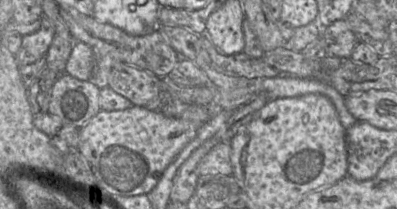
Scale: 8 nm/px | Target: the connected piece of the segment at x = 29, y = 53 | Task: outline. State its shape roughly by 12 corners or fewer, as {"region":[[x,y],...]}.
{"region":[[42,16],[40,29],[23,36],[20,66],[45,57],[55,36]]}

